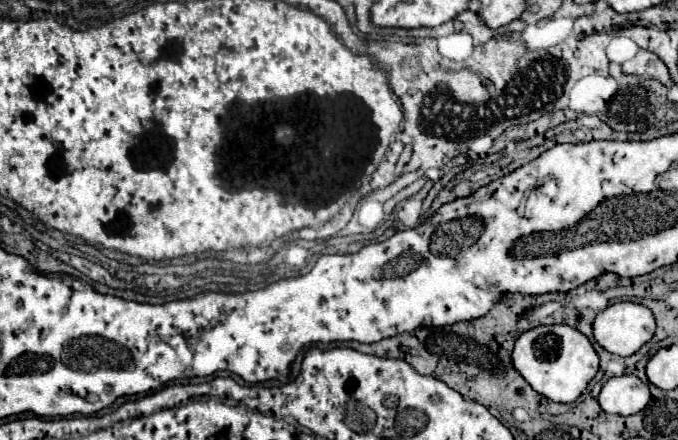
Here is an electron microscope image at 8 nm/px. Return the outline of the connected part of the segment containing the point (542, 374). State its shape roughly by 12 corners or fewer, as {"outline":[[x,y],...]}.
{"outline":[[523,332],[513,366],[553,402],[575,402],[599,370],[585,334]]}

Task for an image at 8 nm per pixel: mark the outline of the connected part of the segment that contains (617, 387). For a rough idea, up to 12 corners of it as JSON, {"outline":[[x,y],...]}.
{"outline":[[633,374],[609,378],[599,404],[631,416],[651,400],[649,386]]}

